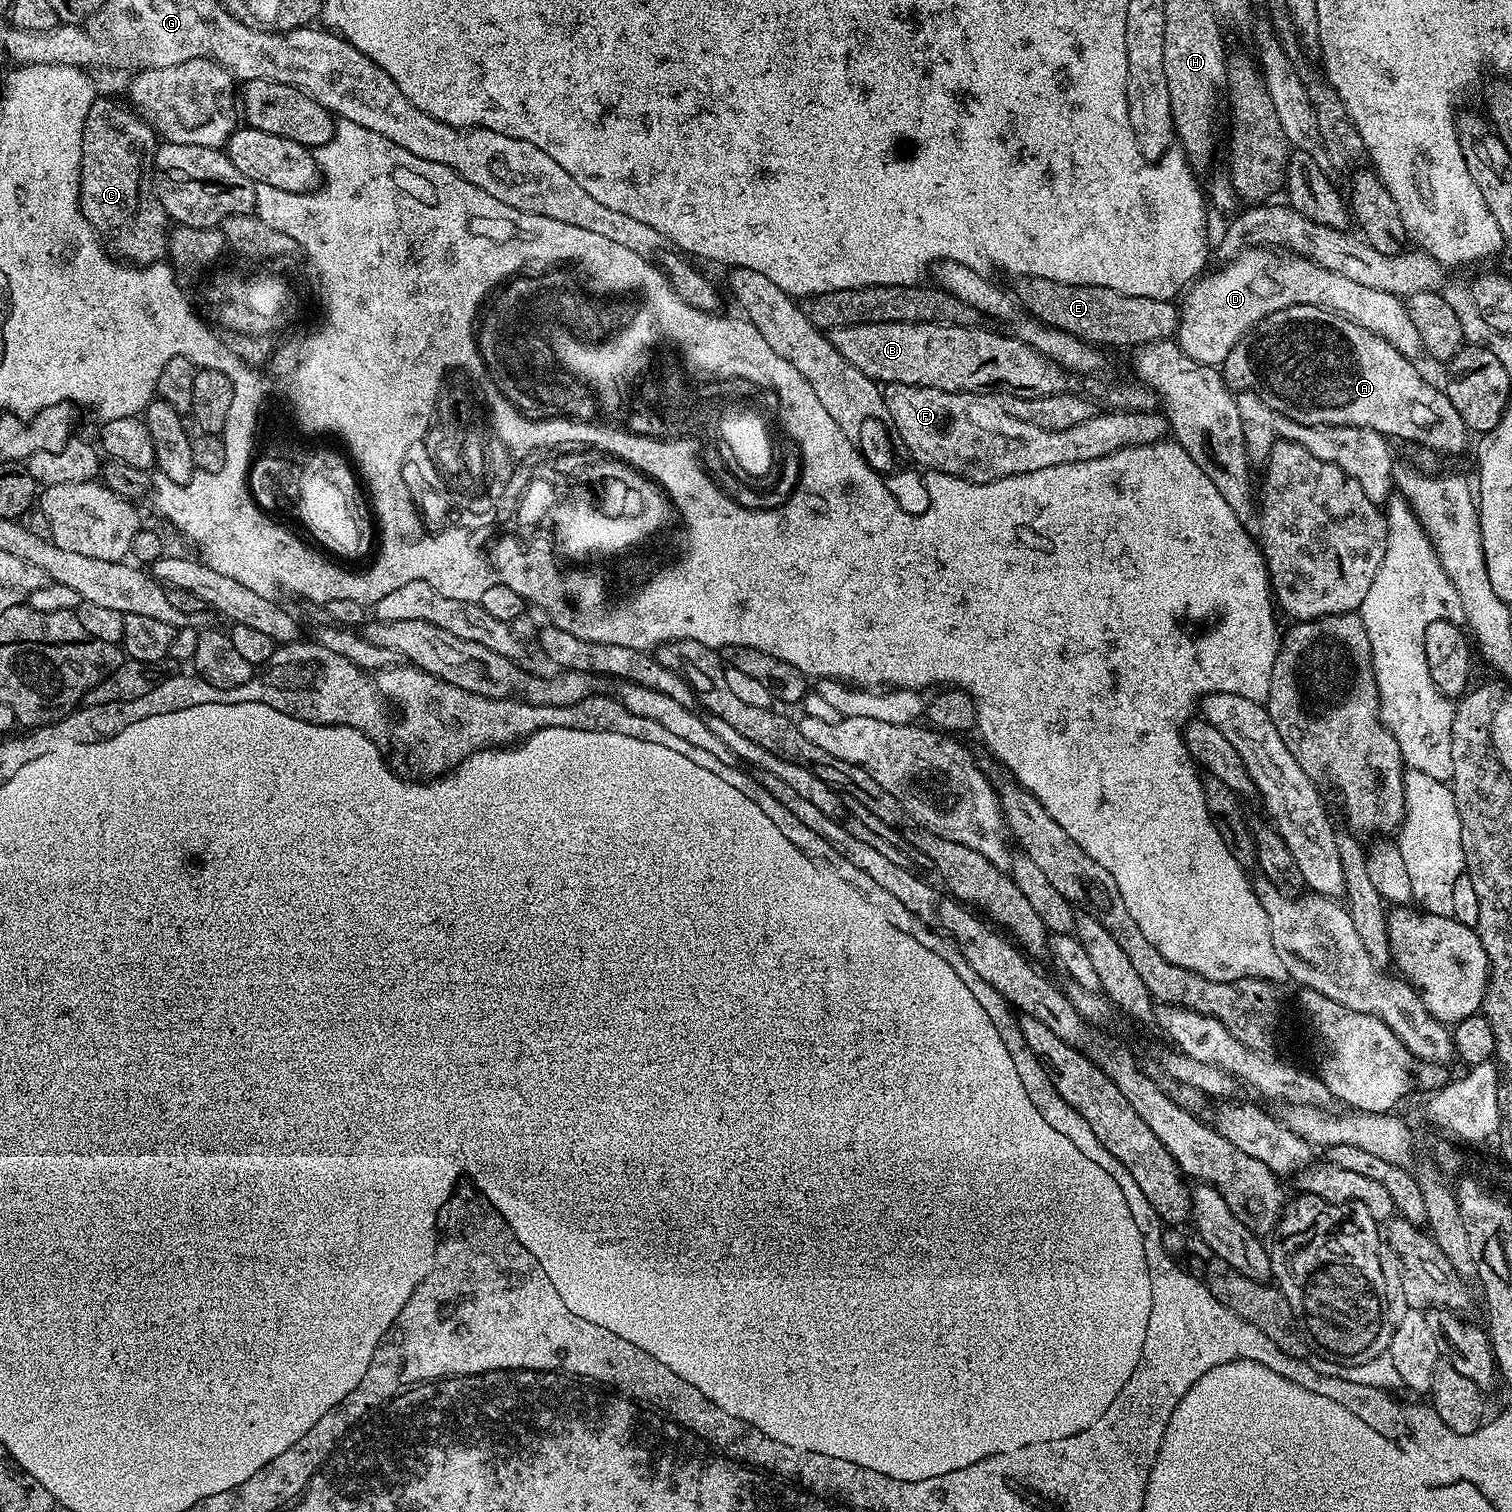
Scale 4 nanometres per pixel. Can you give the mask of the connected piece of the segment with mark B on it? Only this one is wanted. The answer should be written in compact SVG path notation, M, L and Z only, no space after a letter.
M863 324L831 329L827 338L846 362L884 386L909 384L947 392L987 393L995 390L1026 398L1062 394L1070 388L1069 373L1041 352L1016 339L1015 335L987 332L983 326Z

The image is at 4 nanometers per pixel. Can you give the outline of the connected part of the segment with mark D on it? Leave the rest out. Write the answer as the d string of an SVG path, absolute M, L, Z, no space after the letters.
M1248 248L1219 266L1221 268L1217 272L1209 271L1192 281L1190 287L1183 293L1184 305L1181 303L1178 308L1180 325L1176 328L1175 339L1183 352L1190 358L1194 358L1194 362L1213 366L1223 365L1230 350L1234 350L1236 343L1258 322L1262 322L1262 318L1278 310L1286 310L1286 306L1295 304L1328 308L1331 312L1337 312L1338 315L1353 320L1358 326L1378 334L1407 360L1416 362L1421 359L1424 351L1422 338L1418 338L1418 330L1414 322L1410 322L1407 303L1399 296L1386 294L1386 290L1370 290L1370 286L1361 286L1351 278L1334 274L1334 270L1326 270L1313 260L1305 260L1303 256L1285 254L1283 251L1270 248Z

